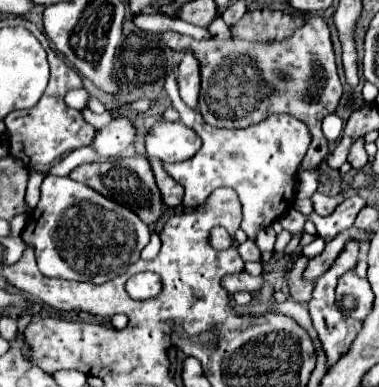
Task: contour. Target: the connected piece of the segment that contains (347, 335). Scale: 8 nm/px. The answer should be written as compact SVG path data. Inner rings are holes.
M350 241L346 243L344 251L340 253L340 257L336 259L336 263L316 281L314 285L314 293L312 293L312 301L310 301L310 317L314 321L314 329L316 333L320 335L320 343L328 355L328 367L330 363L336 363L336 359L340 359L340 355L344 355L352 343L352 339L358 335L362 323L356 321L356 319L350 319L350 317L344 317L342 311L338 309L335 303L335 288L337 286L338 279L351 269L354 269L358 260L358 243L356 241Z

